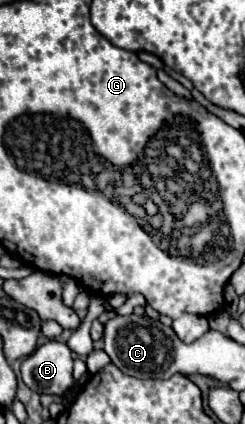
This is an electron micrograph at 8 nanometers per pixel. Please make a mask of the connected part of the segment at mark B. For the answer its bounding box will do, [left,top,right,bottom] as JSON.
[22,340,74,394]

